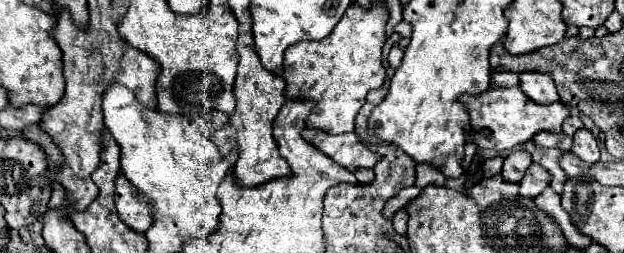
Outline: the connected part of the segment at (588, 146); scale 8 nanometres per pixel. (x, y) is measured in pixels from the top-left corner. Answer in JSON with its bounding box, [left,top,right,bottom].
[572,128,600,162]

